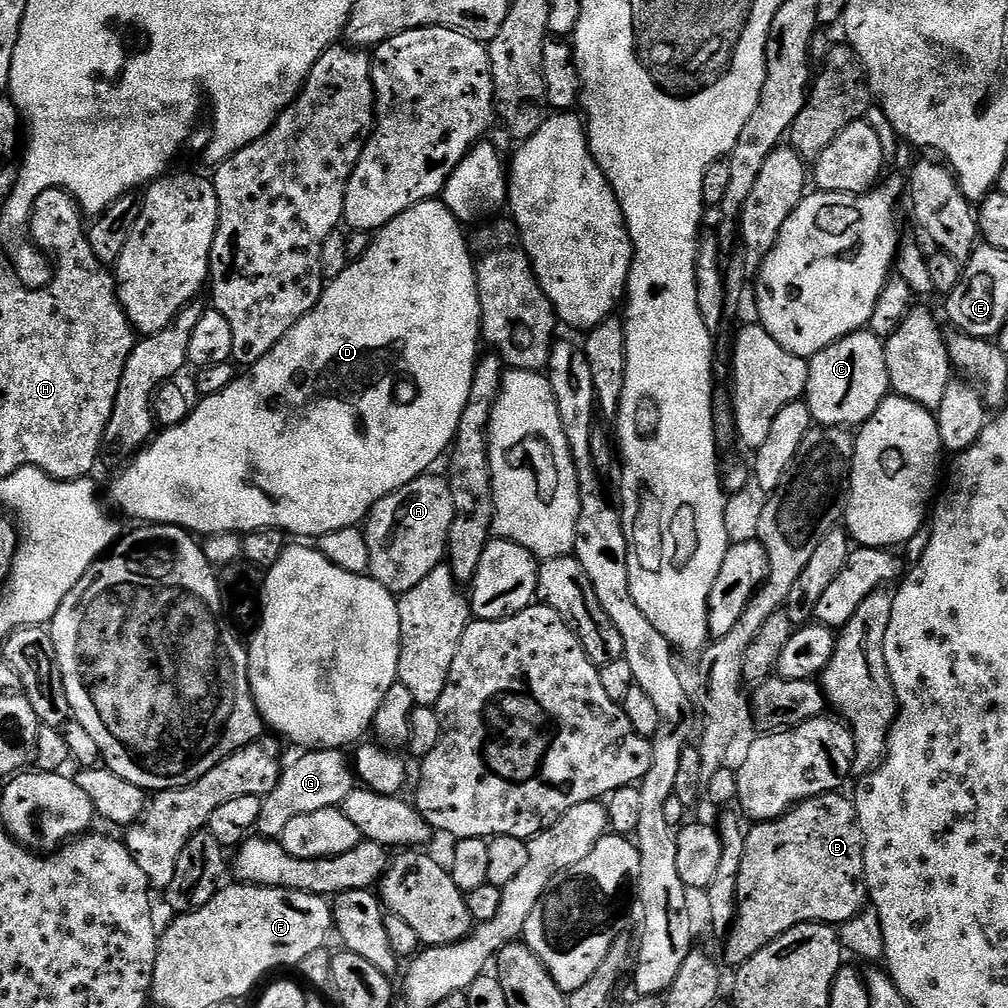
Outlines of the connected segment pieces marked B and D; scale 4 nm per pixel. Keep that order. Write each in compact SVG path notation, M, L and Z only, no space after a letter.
M839 791L812 796L791 808L776 820L761 820L747 829L742 850L742 867L738 870L736 921L724 944L725 965L745 964L758 950L770 946L786 930L799 924L831 924L839 926L853 920L869 903L866 886L864 835L858 822L855 803Z
M439 199L427 200L421 204L415 204L410 210L406 210L402 214L398 214L398 218L394 218L386 225L386 227L379 229L373 235L372 245L366 250L366 254L362 254L360 260L353 260L349 263L346 270L342 270L342 274L338 274L338 278L327 281L324 286L324 292L320 296L320 300L316 304L314 310L310 310L310 314L306 314L300 319L295 326L286 334L286 338L282 338L282 342L278 342L278 346L274 346L274 350L270 350L270 354L266 354L266 358L262 358L258 363L251 365L245 374L237 375L236 381L230 386L226 386L226 390L222 390L222 394L214 394L213 396L203 397L199 401L200 405L193 407L186 419L178 426L173 428L163 429L149 443L148 447L144 448L132 457L128 468L116 481L112 484L112 504L120 512L125 512L128 516L133 516L134 519L140 520L136 522L147 522L148 524L177 524L179 528L186 528L193 534L199 534L201 537L207 538L214 535L226 535L228 533L247 534L249 532L257 532L263 528L276 528L279 532L291 534L293 532L296 538L308 538L304 536L313 536L319 538L330 534L334 530L342 530L343 528L357 527L367 517L368 513L372 511L382 498L393 496L397 490L402 486L406 486L410 482L417 480L419 476L425 475L429 471L428 468L440 455L447 453L451 449L458 430L458 422L462 418L462 410L466 410L466 402L470 398L470 386L474 378L474 370L476 369L476 362L478 353L481 351L482 333L480 330L480 299L478 298L478 286L476 285L476 265L472 263L472 250L470 247L469 237L464 236L465 229L462 227L459 220L454 218L454 214L450 214L450 210Z

